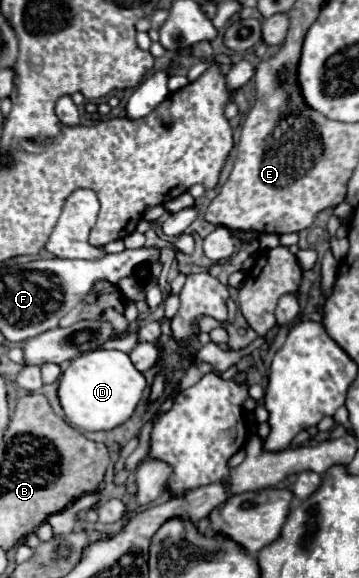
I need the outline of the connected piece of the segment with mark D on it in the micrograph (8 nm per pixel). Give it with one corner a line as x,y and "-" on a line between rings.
96,349
96,351
90,351
86,355
72,359
70,365
62,371
62,375
58,379
58,397
60,397
60,405
62,405
64,415
70,425
84,429
84,431
106,431
106,429
114,429
114,427
122,425
134,413
134,409
144,393
144,387
146,387
144,375
140,371
136,371
136,367
132,365
132,361
126,353
114,351
114,349

